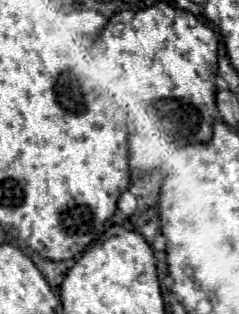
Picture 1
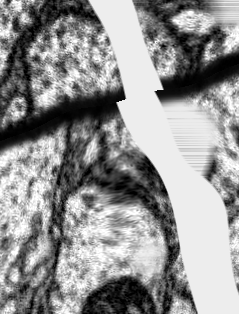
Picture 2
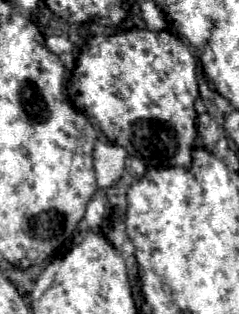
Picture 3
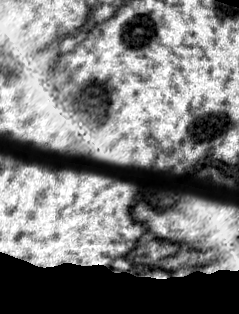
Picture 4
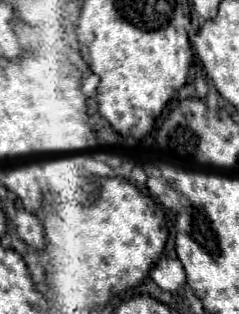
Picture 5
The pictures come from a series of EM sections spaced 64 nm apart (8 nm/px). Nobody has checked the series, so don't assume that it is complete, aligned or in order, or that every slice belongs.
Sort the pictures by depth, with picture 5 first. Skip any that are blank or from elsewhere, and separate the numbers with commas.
5, 2, 1, 3, 4

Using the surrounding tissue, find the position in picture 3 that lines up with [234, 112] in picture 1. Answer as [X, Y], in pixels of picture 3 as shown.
[210, 128]

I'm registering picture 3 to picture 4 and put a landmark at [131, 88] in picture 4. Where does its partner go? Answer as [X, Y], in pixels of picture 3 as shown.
[31, 196]

